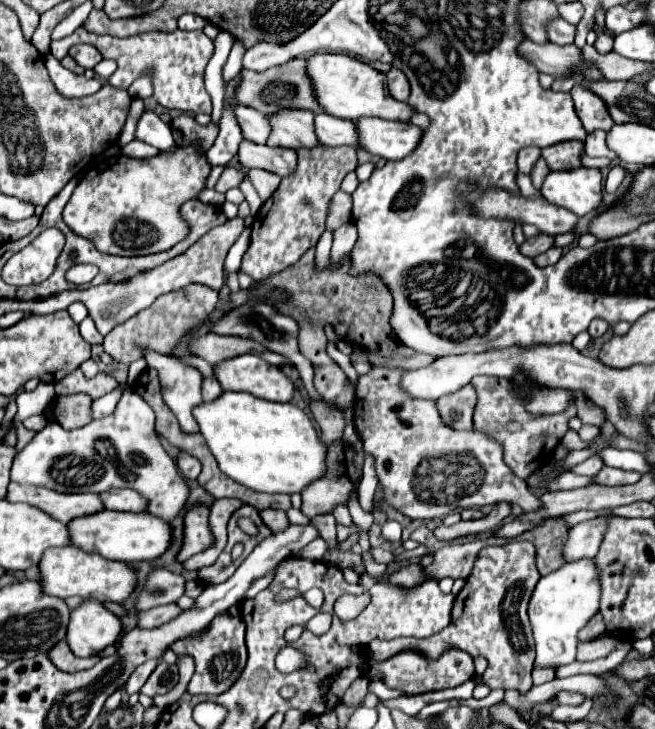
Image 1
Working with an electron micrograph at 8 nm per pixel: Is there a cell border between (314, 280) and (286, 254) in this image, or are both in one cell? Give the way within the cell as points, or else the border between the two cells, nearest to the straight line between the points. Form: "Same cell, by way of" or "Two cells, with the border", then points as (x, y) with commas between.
Two cells, with the border (259, 284), (266, 281), (269, 277), (291, 268), (291, 265), (296, 265), (297, 261), (311, 247), (315, 246)

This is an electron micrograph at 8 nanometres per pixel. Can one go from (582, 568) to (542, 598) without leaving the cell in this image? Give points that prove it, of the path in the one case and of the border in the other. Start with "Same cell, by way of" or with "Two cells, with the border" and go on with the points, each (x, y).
Same cell, by way of (577, 586)

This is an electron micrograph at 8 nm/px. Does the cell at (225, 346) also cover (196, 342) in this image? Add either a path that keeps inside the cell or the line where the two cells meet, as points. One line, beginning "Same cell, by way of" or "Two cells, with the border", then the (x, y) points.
Same cell, by way of (211, 350)

